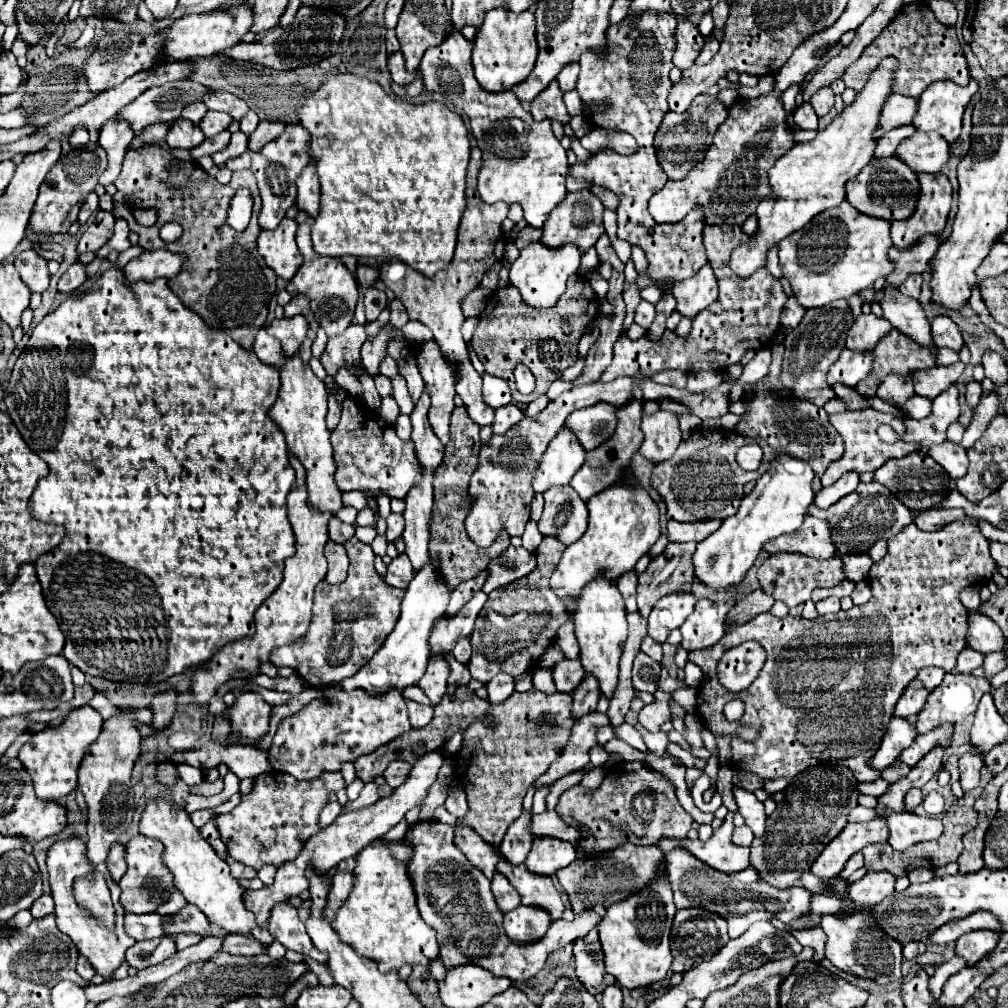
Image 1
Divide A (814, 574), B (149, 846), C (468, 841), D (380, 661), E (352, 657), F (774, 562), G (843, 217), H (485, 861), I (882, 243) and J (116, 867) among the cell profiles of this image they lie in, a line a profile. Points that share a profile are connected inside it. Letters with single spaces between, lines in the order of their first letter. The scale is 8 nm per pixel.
A F
B
C H
D
E
G I
J

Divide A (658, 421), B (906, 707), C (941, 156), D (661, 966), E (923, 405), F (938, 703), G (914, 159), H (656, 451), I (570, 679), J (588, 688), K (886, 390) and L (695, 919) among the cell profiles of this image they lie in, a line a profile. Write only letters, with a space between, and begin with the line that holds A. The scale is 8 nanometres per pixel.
A H
B
C G
D
E K
F
I
J
L

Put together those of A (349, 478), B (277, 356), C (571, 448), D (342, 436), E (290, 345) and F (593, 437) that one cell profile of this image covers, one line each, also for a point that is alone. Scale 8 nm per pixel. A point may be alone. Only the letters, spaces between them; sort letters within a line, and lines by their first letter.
A D
B
C
E
F

